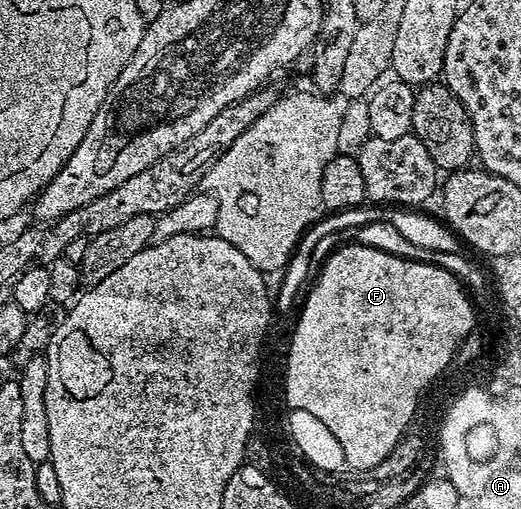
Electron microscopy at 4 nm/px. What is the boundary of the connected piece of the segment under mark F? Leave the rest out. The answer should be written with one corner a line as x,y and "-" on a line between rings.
350,244
350,246
342,247
341,250
334,251
325,260
324,267
319,267
299,307
300,319
297,320
296,331
292,334
292,347
288,350
288,367
284,370
283,401
293,398
296,406
308,406
313,413
324,411
324,417
330,418
338,428
338,432
343,435
344,451
351,456
357,468
368,468
372,462
376,465
381,464
403,437
400,426
404,426
404,422
408,422
408,414
412,414
412,402
416,402
416,393
424,386
424,377
432,374
432,366
440,366
440,360
436,358
442,358
442,336
446,332
464,334
464,296
469,291
465,289
460,294
448,294
448,286
456,286
459,282
459,278
438,265
399,258
397,255
387,254
374,247

